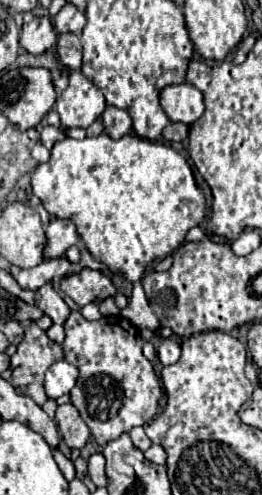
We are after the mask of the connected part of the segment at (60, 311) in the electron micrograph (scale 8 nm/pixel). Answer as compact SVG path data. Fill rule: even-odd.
M46 284L44 288L40 288L42 300L38 304L38 308L52 318L54 324L64 324L66 318L70 316L70 308L66 306L66 302L56 294L56 290L52 288L52 284Z

